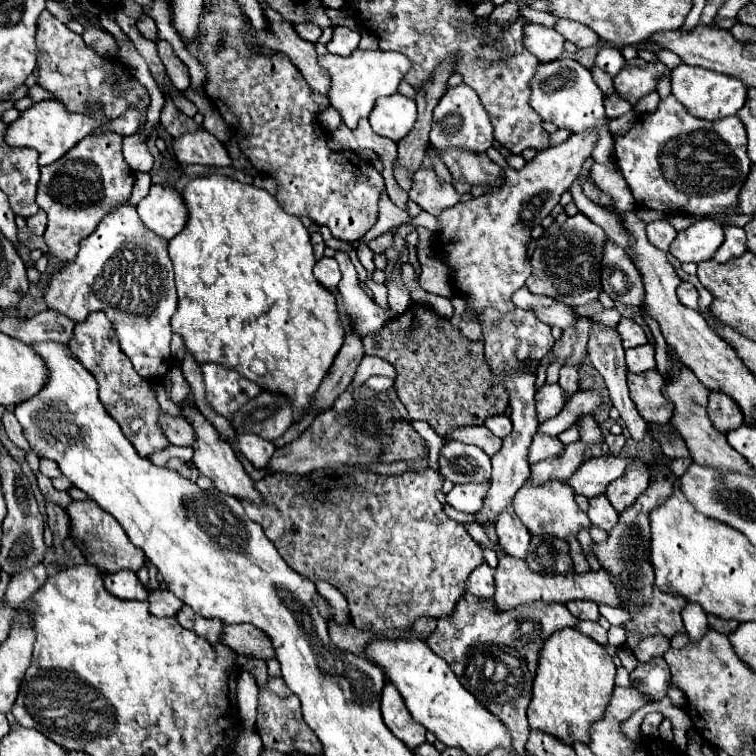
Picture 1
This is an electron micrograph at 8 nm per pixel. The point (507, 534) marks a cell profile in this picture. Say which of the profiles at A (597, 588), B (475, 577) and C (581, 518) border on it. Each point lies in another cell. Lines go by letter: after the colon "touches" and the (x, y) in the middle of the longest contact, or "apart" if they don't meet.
A: touches (514, 556)
B: apart
C: touches (520, 520)

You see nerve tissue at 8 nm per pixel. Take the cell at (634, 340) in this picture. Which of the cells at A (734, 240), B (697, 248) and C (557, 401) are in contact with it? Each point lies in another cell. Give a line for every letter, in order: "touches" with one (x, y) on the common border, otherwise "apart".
A: apart
B: apart
C: apart

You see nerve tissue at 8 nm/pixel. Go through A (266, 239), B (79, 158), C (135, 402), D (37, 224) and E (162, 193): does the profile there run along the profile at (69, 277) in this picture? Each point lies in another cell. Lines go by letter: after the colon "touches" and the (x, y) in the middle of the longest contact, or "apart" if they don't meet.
A: touches (175, 286)
B: touches (94, 230)
C: touches (117, 342)
D: apart
E: touches (148, 227)

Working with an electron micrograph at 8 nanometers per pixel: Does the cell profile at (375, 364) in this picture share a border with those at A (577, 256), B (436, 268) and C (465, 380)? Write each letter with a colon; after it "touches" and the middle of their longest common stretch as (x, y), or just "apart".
A: apart
B: apart
C: touches (386, 361)

